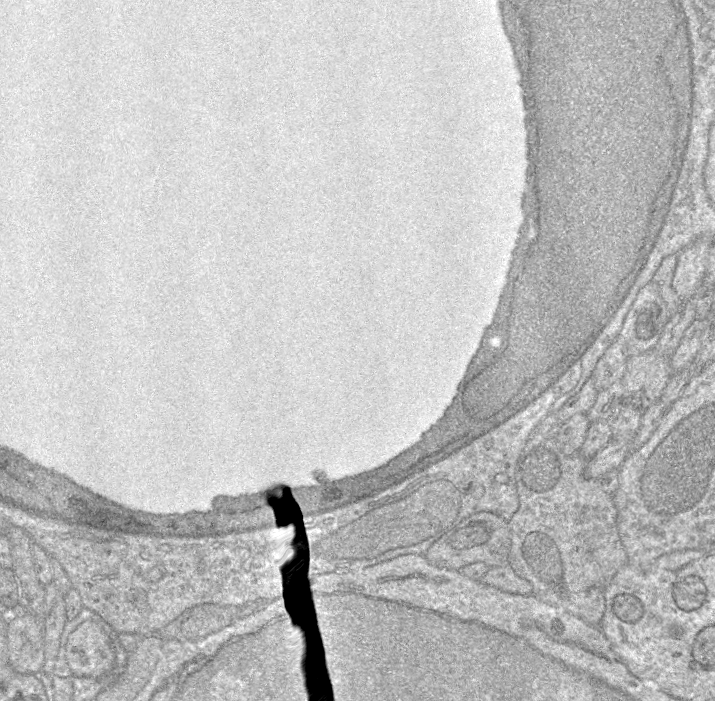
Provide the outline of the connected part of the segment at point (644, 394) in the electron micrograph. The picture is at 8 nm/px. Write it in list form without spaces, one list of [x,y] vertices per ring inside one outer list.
[[[655,349],[629,357],[622,378],[624,399],[635,400],[642,410],[660,401],[673,374],[670,359]]]

